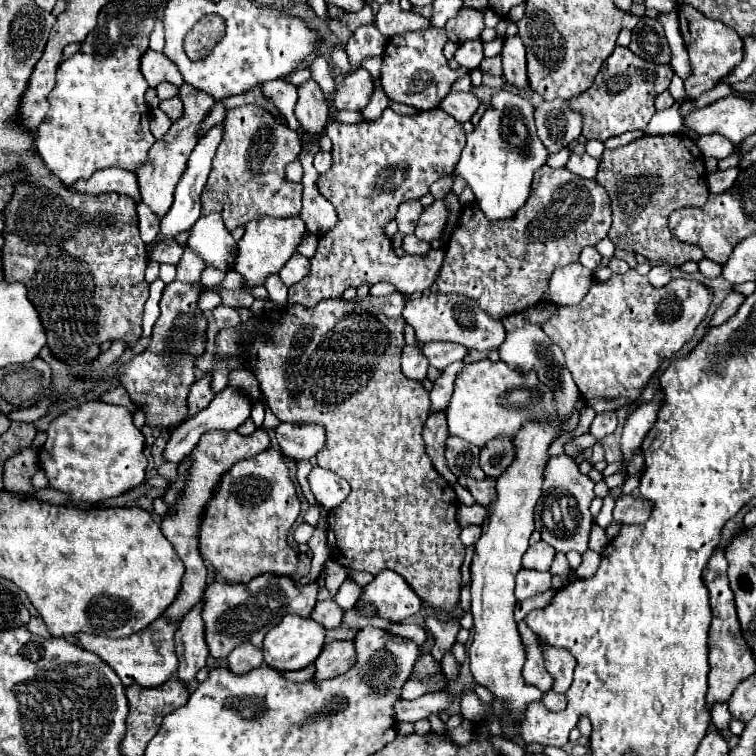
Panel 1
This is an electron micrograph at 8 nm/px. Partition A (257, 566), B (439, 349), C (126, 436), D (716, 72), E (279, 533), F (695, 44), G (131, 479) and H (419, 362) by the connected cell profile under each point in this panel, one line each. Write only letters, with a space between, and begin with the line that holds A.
A E
B
C G
D F
H

